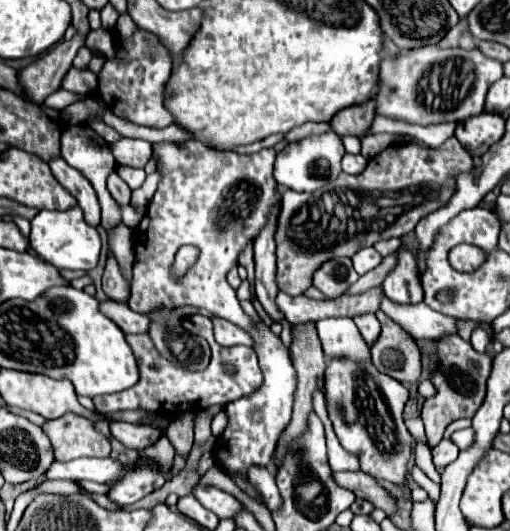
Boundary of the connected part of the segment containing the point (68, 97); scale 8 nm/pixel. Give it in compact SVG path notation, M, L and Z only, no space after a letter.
M60 88L56 94L50 94L44 104L54 108L54 110L64 110L66 106L70 106L70 104L74 104L74 102L78 102L82 98L84 98L82 94L74 94L74 92L68 92L68 90Z

